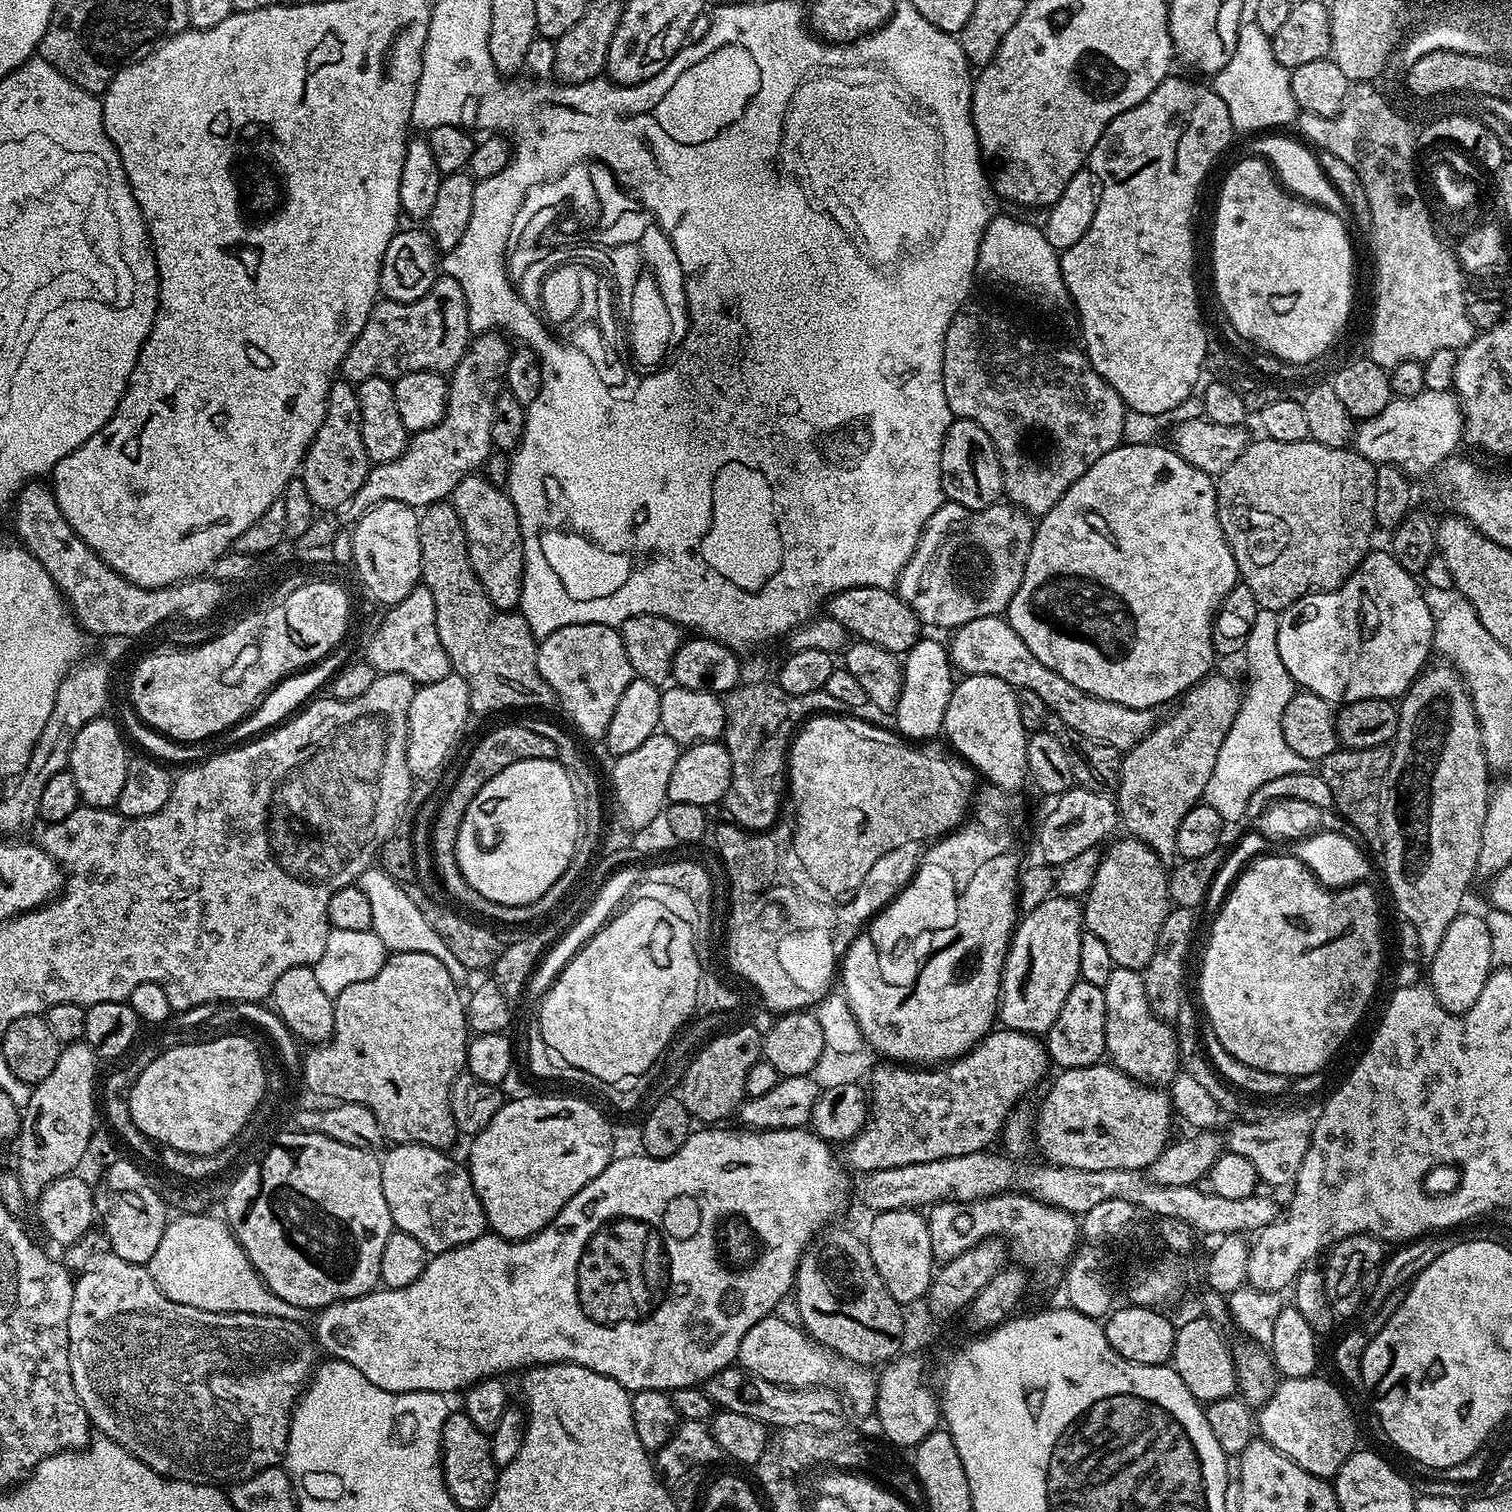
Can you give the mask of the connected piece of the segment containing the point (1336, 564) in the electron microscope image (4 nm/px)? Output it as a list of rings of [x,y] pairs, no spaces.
[[[1311,438],[1302,442],[1259,439],[1253,439],[1247,444],[1242,450],[1242,454],[1238,454],[1238,458],[1234,458],[1234,462],[1230,462],[1230,466],[1226,466],[1226,470],[1215,477],[1216,513],[1218,514],[1218,522],[1222,526],[1222,534],[1234,554],[1239,579],[1250,590],[1250,594],[1254,594],[1254,598],[1259,602],[1261,608],[1279,614],[1294,602],[1298,602],[1298,598],[1308,595],[1309,592],[1333,592],[1334,589],[1340,588],[1348,581],[1348,577],[1360,567],[1364,557],[1368,555],[1370,551],[1368,543],[1372,540],[1372,528],[1377,527],[1374,518],[1374,478],[1376,477],[1377,465],[1366,459],[1365,456],[1361,456],[1351,447],[1322,446]]]

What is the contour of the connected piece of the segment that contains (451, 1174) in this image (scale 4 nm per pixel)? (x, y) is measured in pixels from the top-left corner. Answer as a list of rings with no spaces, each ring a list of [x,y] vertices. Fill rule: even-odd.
[[[396,1144],[388,1153],[383,1153],[380,1161],[382,1194],[386,1194],[386,1206],[390,1206],[393,1225],[399,1231],[418,1238],[418,1242],[422,1242],[422,1246],[430,1254],[460,1248],[464,1244],[474,1242],[486,1232],[484,1207],[480,1205],[480,1199],[472,1185],[472,1176],[461,1161],[459,1164],[448,1155],[447,1151],[425,1144]]]

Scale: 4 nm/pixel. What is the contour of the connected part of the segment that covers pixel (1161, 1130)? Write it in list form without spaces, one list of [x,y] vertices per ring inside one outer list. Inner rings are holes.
[[[1101,1062],[1094,1066],[1086,1066],[1085,1068],[1066,1068],[1059,1073],[1060,1077],[1053,1082],[1048,1088],[1048,1093],[1044,1096],[1044,1101],[1040,1104],[1040,1112],[1035,1113],[1035,1131],[1034,1144],[1040,1147],[1040,1152],[1045,1161],[1049,1164],[1055,1164],[1057,1168],[1073,1168],[1074,1170],[1137,1170],[1147,1169],[1148,1165],[1153,1164],[1158,1158],[1158,1154],[1162,1154],[1164,1147],[1170,1143],[1170,1135],[1168,1131],[1172,1128],[1172,1118],[1174,1120],[1174,1111],[1172,1107],[1172,1099],[1169,1093],[1163,1087],[1153,1086],[1151,1084],[1142,1084],[1139,1080],[1132,1080],[1116,1068],[1111,1063]]]

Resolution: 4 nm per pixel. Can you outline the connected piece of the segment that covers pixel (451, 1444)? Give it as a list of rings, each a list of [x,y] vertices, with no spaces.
[[[462,1410],[453,1411],[442,1426],[440,1443],[444,1466],[444,1484],[450,1490],[454,1502],[461,1510],[468,1508],[483,1509],[496,1489],[498,1466],[492,1460],[492,1445],[489,1437]]]

